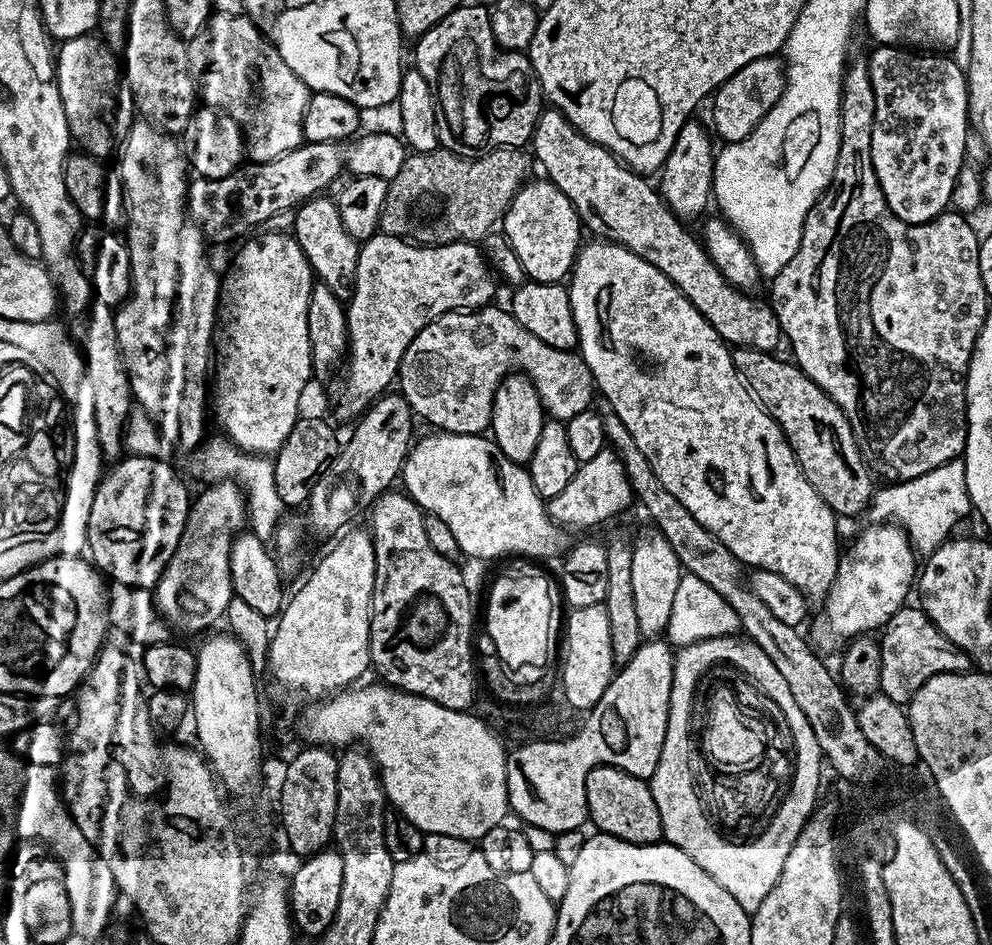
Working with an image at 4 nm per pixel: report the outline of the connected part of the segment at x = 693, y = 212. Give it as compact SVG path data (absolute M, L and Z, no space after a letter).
M696 118L685 120L682 130L678 130L678 138L674 138L674 146L670 146L670 154L666 154L666 162L658 173L659 194L668 209L682 222L696 219L699 221L705 215L703 212L707 210L708 204L710 208L710 201L713 199L712 179L716 152L712 148L713 133L709 129L708 132Z

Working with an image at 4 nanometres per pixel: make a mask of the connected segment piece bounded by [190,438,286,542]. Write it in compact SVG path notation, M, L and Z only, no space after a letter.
M219 438L211 444L203 446L191 453L192 472L205 485L221 484L223 480L235 480L244 491L244 503L248 505L246 521L250 532L265 542L271 541L285 519L286 506L274 486L274 466L272 460L264 454L253 454L237 448L231 440Z

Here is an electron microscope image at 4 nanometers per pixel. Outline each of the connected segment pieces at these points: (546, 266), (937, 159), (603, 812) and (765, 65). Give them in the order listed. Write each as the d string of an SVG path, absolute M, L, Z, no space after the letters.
M529 179L517 190L503 216L502 233L521 262L528 280L559 284L571 273L576 254L582 247L582 225L570 198L566 198L566 194L562 194L551 180L539 179Z
M876 46L867 57L870 86L874 88L874 174L890 210L907 224L925 224L952 203L952 191L960 169L965 167L970 139L968 77L948 54L925 54L903 46Z
M602 764L586 774L584 783L584 803L587 819L597 824L605 836L613 836L631 844L659 844L664 831L662 818L658 814L658 802L654 802L651 783L636 776Z
M776 56L758 58L754 62L742 66L742 70L733 74L714 93L716 105L712 108L712 120L716 123L716 128L714 127L715 135L719 139L721 136L721 141L724 142L746 138L746 134L754 131L758 122L762 122L764 113L770 111L778 102L781 94L784 93L785 79L785 65Z

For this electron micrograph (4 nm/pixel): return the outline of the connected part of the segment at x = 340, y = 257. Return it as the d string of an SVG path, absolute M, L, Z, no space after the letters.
M321 194L311 200L305 200L295 209L294 235L312 264L315 279L329 288L335 296L348 298L356 287L356 263L360 244L342 224L342 214L338 212L335 199L327 200L326 197L327 195Z

